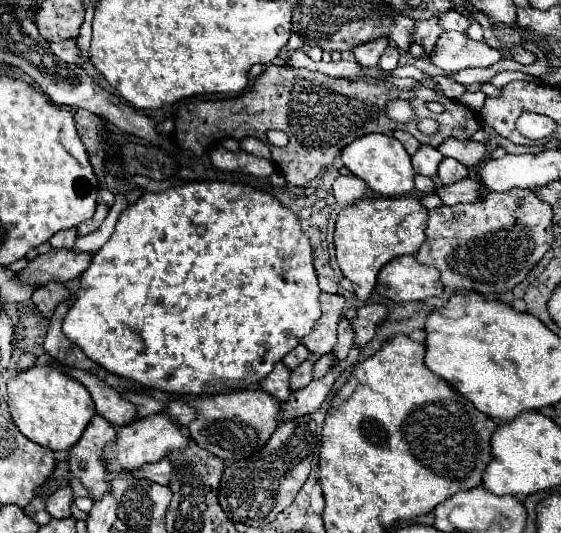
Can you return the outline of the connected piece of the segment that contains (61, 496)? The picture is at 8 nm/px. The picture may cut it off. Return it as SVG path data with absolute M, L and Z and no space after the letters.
M61 487L57 489L49 499L47 499L47 511L51 517L71 517L71 501L73 501L73 491L71 487Z

